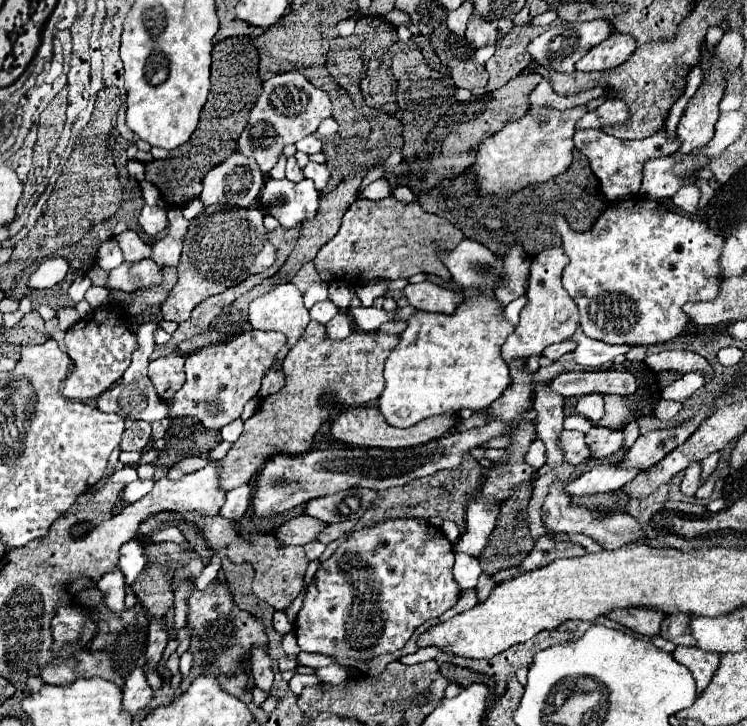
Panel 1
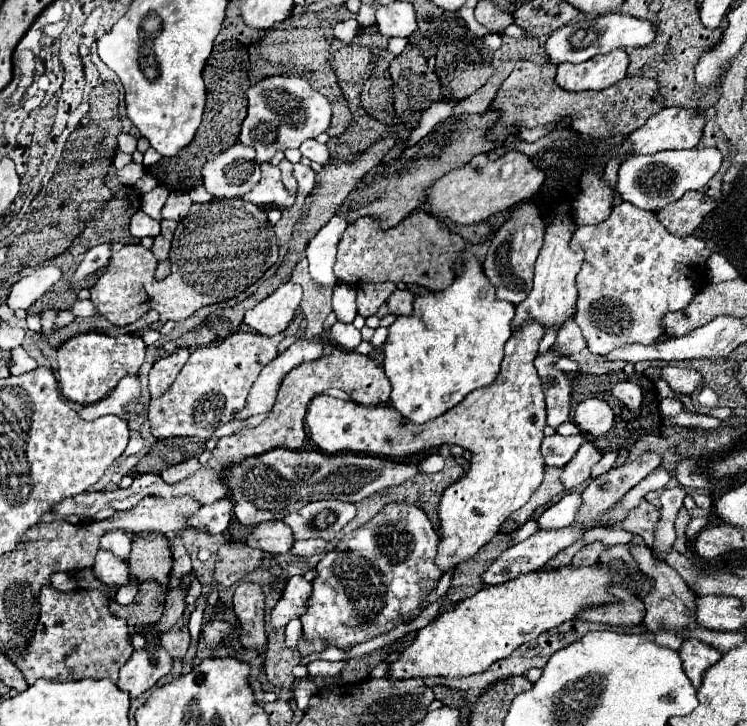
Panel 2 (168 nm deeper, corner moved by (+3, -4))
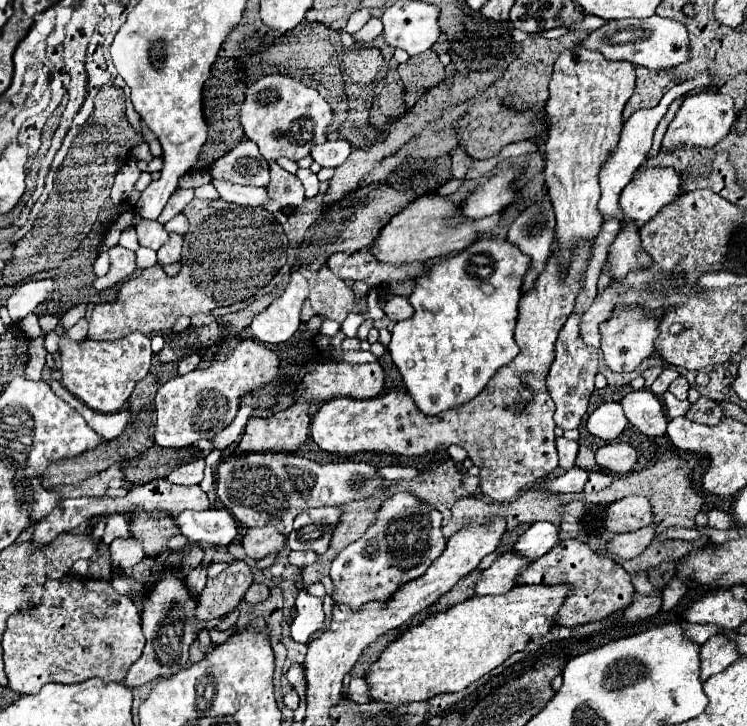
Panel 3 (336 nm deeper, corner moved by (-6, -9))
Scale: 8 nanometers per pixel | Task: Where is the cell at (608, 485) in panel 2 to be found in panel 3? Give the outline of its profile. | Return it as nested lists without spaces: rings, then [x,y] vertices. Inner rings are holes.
[[[569,538],[561,540],[559,546],[555,546],[545,556],[537,558],[527,570],[521,572],[519,578],[521,584],[571,584],[573,592],[565,598],[559,614],[557,624],[561,626],[581,626],[589,622],[599,622],[609,618],[615,612],[623,612],[631,606],[635,588],[631,584],[629,574],[623,570],[621,564],[603,558],[591,550],[591,546],[583,540]]]

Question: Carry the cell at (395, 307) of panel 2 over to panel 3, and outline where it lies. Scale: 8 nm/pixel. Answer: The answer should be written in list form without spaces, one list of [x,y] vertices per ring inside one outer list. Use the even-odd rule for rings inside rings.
[[[391,296],[385,304],[385,314],[393,320],[393,322],[401,322],[401,320],[409,320],[413,316],[413,306],[409,304],[409,300],[405,296]]]

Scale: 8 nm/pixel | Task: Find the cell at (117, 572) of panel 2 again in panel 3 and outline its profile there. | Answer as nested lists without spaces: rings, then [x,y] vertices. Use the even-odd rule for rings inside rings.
[[[135,538],[113,542],[109,546],[109,552],[111,552],[111,566],[115,572],[133,568],[135,564],[139,564],[145,558],[145,552]]]

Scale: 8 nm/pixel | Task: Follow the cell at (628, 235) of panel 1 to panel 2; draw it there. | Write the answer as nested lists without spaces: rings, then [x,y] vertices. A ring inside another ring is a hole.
[[[620,203],[612,209],[608,221],[600,225],[584,225],[572,239],[572,249],[584,249],[586,257],[576,277],[578,287],[578,311],[574,321],[580,325],[588,349],[596,355],[608,355],[622,345],[652,345],[662,337],[662,317],[668,311],[682,311],[698,293],[698,281],[704,277],[704,263],[710,255],[706,243],[698,237],[676,237],[666,233],[664,225],[654,213],[634,207],[632,203]]]

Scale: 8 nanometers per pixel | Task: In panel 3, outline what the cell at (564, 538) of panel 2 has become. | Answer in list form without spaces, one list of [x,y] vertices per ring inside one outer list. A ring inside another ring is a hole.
[[[515,552],[503,554],[487,570],[483,570],[481,578],[475,584],[475,592],[479,596],[509,592],[513,586],[517,586],[517,578],[519,578],[521,570],[525,570],[525,566],[529,566],[529,564],[531,564],[531,560],[529,558],[525,560],[523,554],[515,554]]]

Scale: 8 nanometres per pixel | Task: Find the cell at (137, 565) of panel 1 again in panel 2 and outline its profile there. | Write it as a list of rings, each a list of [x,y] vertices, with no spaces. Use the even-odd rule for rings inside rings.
[[[122,529],[106,531],[100,537],[100,547],[108,549],[108,551],[116,553],[120,559],[128,561],[128,555],[130,555],[130,535],[126,531],[122,531]]]

